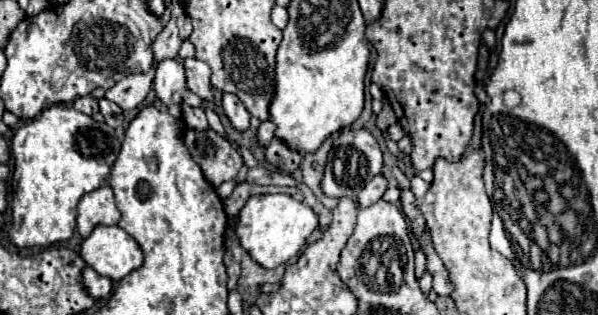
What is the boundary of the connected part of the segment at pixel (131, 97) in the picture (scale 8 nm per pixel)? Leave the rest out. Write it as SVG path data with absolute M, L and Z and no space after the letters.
M154 70L146 74L128 74L106 92L106 98L116 102L122 110L132 110L144 102L152 78L154 78Z

